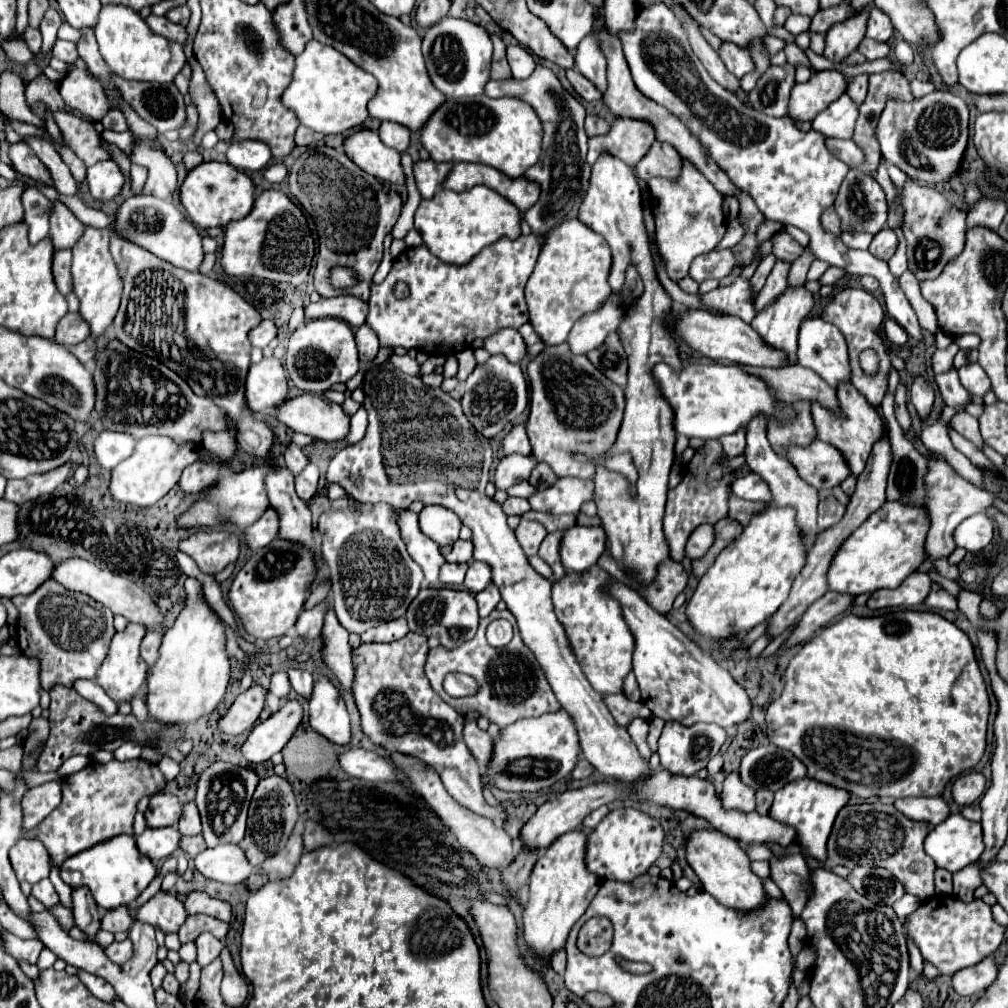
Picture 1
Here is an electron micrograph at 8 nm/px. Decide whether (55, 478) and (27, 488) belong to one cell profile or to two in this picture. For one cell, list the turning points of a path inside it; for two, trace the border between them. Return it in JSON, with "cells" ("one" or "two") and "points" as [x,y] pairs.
{"cells":"one","points":[[41,486]]}

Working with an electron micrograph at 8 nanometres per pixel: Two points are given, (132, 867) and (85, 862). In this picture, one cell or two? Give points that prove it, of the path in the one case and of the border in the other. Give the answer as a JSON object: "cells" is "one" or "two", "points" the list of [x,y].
{"cells":"one","points":[[116,870],[95,856]]}

